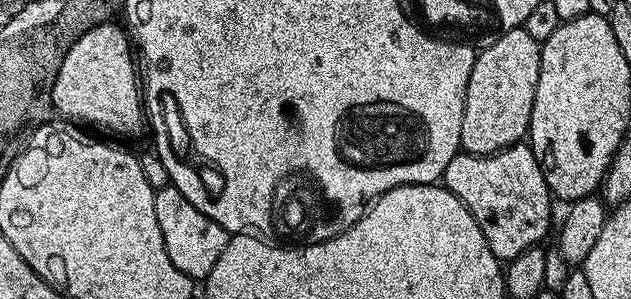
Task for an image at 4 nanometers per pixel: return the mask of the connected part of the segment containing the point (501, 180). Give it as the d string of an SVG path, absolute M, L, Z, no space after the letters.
M520 142L503 148L488 156L474 156L472 152L458 151L445 166L441 177L442 187L448 188L462 204L473 214L477 226L481 226L481 234L485 234L485 242L489 242L489 250L501 262L517 258L517 254L525 254L525 250L542 245L547 231L551 228L551 203L553 197L545 182L545 174L541 174L541 166L533 154L530 143Z

